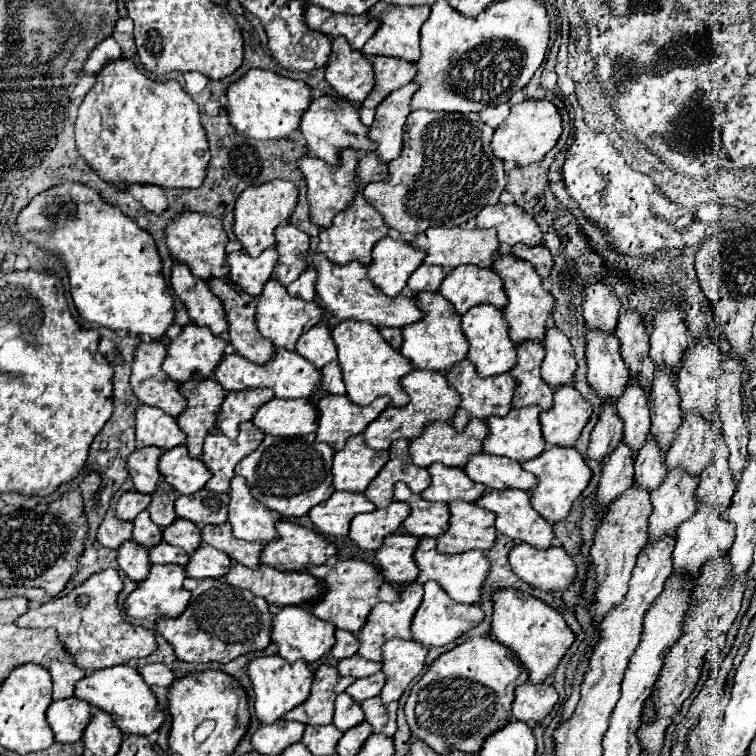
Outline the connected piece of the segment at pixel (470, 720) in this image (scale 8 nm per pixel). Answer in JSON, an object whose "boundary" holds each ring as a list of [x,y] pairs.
{"boundary":[[[490,636],[470,638],[456,648],[440,654],[412,686],[404,704],[406,722],[414,738],[424,740],[434,752],[450,750],[476,754],[484,738],[510,720],[514,688],[508,688],[520,676],[516,656]]]}

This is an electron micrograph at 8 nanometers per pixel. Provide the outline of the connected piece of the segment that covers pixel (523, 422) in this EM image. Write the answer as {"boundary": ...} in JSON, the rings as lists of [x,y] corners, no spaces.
{"boundary":[[[528,406],[510,408],[508,416],[486,418],[484,424],[488,426],[488,434],[482,442],[482,450],[486,454],[508,456],[516,462],[536,458],[546,448],[538,424],[540,412],[542,408]]]}

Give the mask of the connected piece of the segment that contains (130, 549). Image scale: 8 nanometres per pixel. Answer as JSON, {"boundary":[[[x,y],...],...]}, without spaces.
{"boundary":[[[128,540],[128,544],[120,544],[116,562],[124,570],[124,574],[134,582],[144,580],[152,566],[148,560],[148,548],[144,548],[142,544],[136,544],[134,540]]]}

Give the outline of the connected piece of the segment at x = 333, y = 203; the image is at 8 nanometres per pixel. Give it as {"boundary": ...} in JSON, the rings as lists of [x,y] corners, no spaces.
{"boundary":[[[344,148],[344,152],[340,154],[340,160],[336,166],[326,164],[320,158],[314,156],[302,156],[302,160],[298,162],[298,170],[302,172],[304,180],[306,180],[306,188],[308,188],[308,206],[310,206],[310,220],[314,224],[318,224],[320,228],[328,228],[332,226],[332,218],[344,210],[348,206],[348,202],[354,198],[354,194],[358,192],[360,184],[354,178],[354,170],[358,164],[358,156],[356,150],[352,148]]]}

